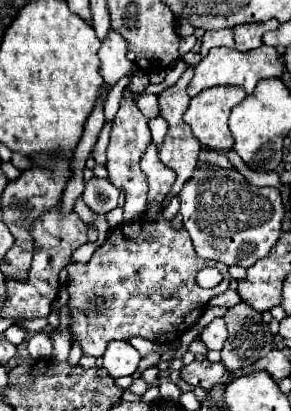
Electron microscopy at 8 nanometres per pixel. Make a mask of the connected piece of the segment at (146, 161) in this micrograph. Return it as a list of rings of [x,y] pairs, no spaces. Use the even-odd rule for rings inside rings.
[[[150,144],[148,150],[146,150],[146,154],[142,156],[140,166],[142,166],[144,174],[148,176],[148,188],[150,188],[148,200],[162,202],[164,196],[166,196],[166,192],[172,188],[172,184],[174,184],[174,180],[176,180],[176,174],[174,174],[174,170],[166,168],[166,166],[160,162],[160,158],[156,158],[156,156],[158,156],[156,146]]]

